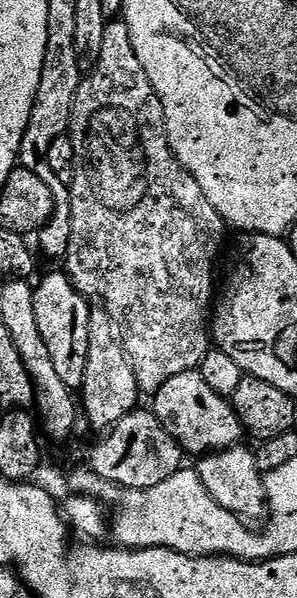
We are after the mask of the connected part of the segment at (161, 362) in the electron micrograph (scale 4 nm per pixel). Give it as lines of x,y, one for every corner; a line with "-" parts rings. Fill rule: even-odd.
114,19
104,27
104,43
100,47
100,59
96,63
96,67
83,76
76,91
68,136
74,144
74,156
77,164
81,168
83,165
88,172
94,174
91,175
90,181
75,179
68,185
68,189
70,189
68,216
72,223
72,235
70,236
70,249
64,258
64,264
66,264
64,269
65,272
69,273
71,281
74,282
83,297
97,299
110,310
115,318
122,317
123,323
126,324
124,348
126,356
134,365
134,374
138,379
139,390
143,394
153,395
157,393
160,387
164,387
164,383
168,383
168,379
172,379
172,375
195,372
198,366
202,364
204,355
210,353
212,348
212,306
216,301
216,293
214,297
214,268
218,265
218,256
222,253
222,240
226,237
228,226
216,211
216,207
212,207
212,203
208,203
208,195
204,195
200,183
196,183
194,176
178,162
178,156
172,151
170,140
166,134
164,107
144,71
144,67
140,67
140,59
136,59
136,51
132,47
132,39
128,35
125,20

